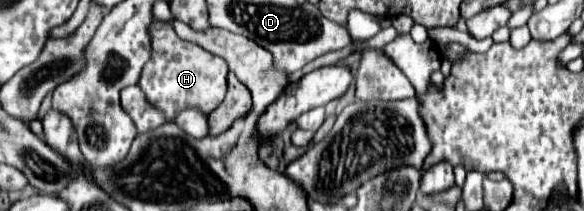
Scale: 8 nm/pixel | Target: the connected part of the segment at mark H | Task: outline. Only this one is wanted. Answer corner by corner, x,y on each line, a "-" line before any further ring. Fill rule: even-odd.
154,21
150,25
150,37
152,37
152,55
150,61
144,65
140,73
138,87
146,95
146,101
150,105
156,105
166,115
166,121
174,121
176,113
182,113
184,109
200,109
204,115
210,115
226,95
226,75
228,65
206,49
200,49
200,45
184,41
172,31
172,25
166,21

